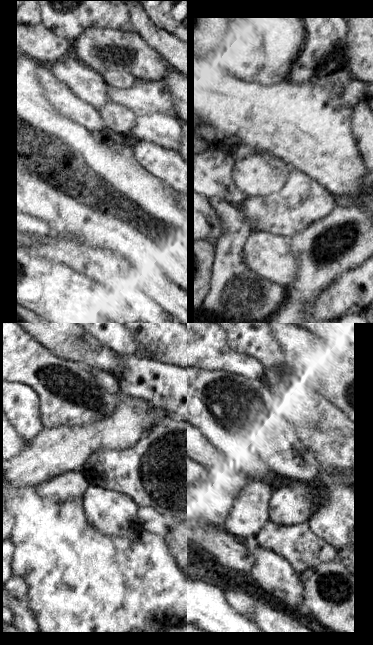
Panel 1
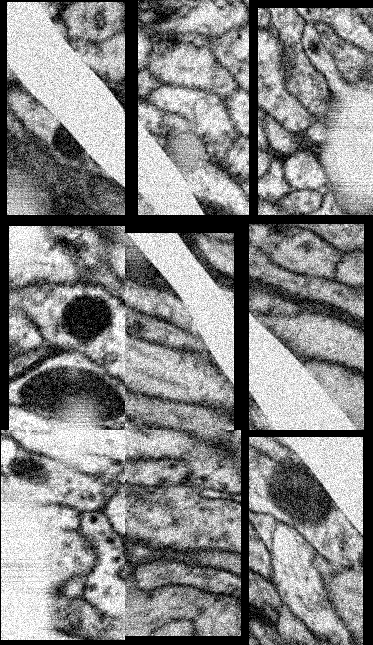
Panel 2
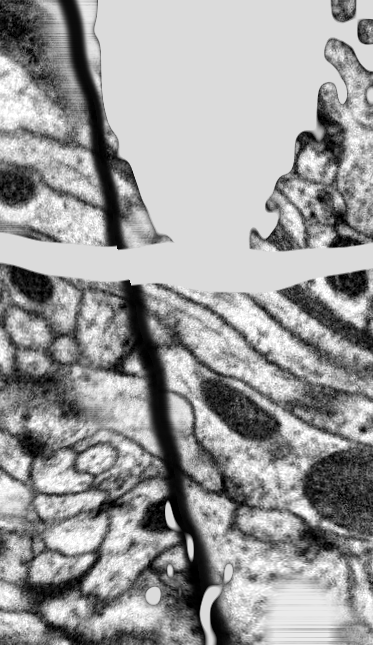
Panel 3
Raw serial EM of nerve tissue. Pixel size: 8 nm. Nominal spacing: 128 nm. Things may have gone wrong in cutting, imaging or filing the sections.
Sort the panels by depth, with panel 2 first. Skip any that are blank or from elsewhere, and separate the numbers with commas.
2, 3, 1

